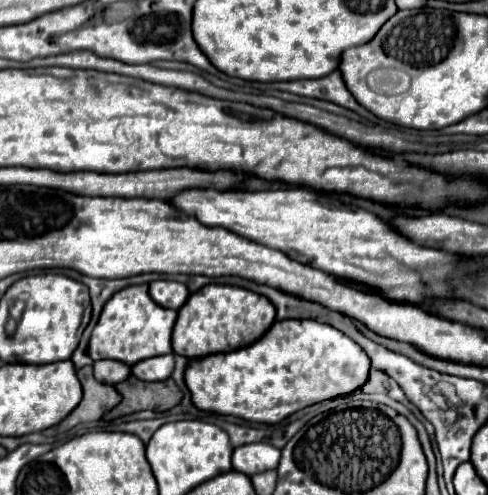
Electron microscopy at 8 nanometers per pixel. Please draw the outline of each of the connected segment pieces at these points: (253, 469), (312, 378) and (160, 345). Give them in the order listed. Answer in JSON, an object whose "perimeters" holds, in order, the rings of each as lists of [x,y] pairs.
{"perimeters":[[[[269,442],[245,444],[233,450],[233,470],[255,476],[265,470],[275,470],[279,464],[279,450]]],[[[277,320],[253,346],[191,360],[185,382],[199,410],[279,424],[311,404],[355,392],[367,382],[369,370],[365,350],[333,326],[315,320]]],[[[147,284],[123,288],[115,292],[105,304],[89,342],[89,356],[93,360],[109,358],[109,360],[119,360],[133,366],[145,358],[171,354],[173,352],[171,332],[173,332],[175,320],[177,320],[175,310],[165,310],[149,298]]]]}

